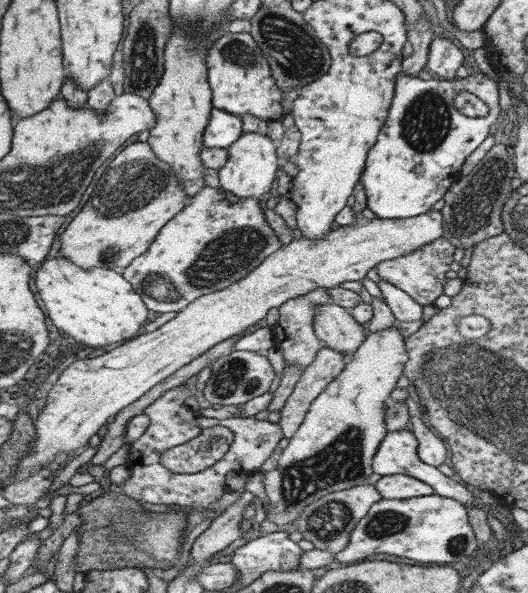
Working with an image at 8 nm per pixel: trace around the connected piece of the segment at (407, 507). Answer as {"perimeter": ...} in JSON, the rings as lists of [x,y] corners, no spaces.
{"perimeter":[[[438,494],[410,499],[383,499],[372,503],[368,512],[350,531],[346,547],[335,553],[334,563],[364,561],[370,555],[386,553],[420,563],[456,563],[468,559],[478,541],[472,532],[468,512],[454,499]]]}

